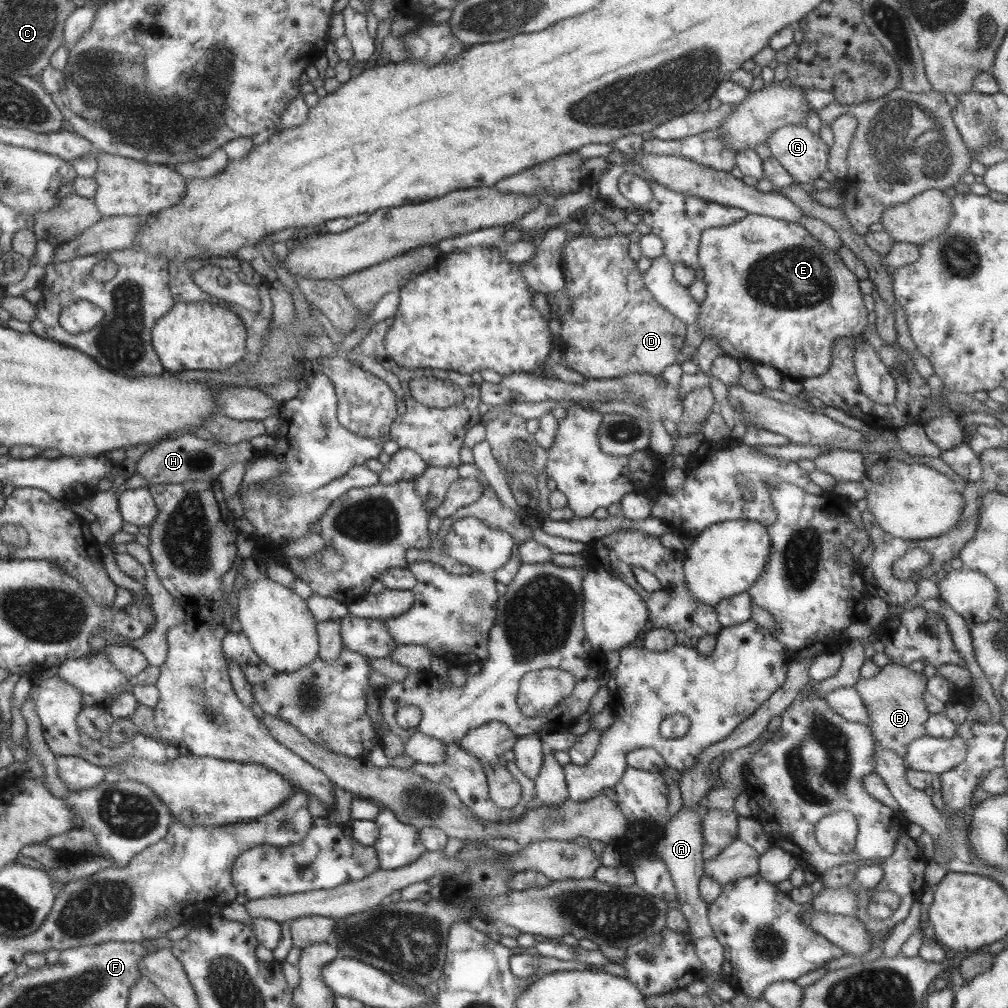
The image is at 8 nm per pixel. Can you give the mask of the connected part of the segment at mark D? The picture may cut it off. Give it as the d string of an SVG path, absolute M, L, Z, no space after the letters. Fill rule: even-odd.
M590 234L577 235L563 248L562 267L566 278L567 294L571 306L558 320L562 324L561 353L567 366L586 379L621 378L630 374L648 374L661 377L668 366L677 364L686 339L687 325L659 304L646 289L636 259L628 255L628 235L612 234L597 237Z

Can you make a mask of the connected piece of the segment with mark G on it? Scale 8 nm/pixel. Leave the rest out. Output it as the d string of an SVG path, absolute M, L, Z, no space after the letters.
M788 124L766 140L772 156L796 182L814 182L828 170L829 146L803 124Z

